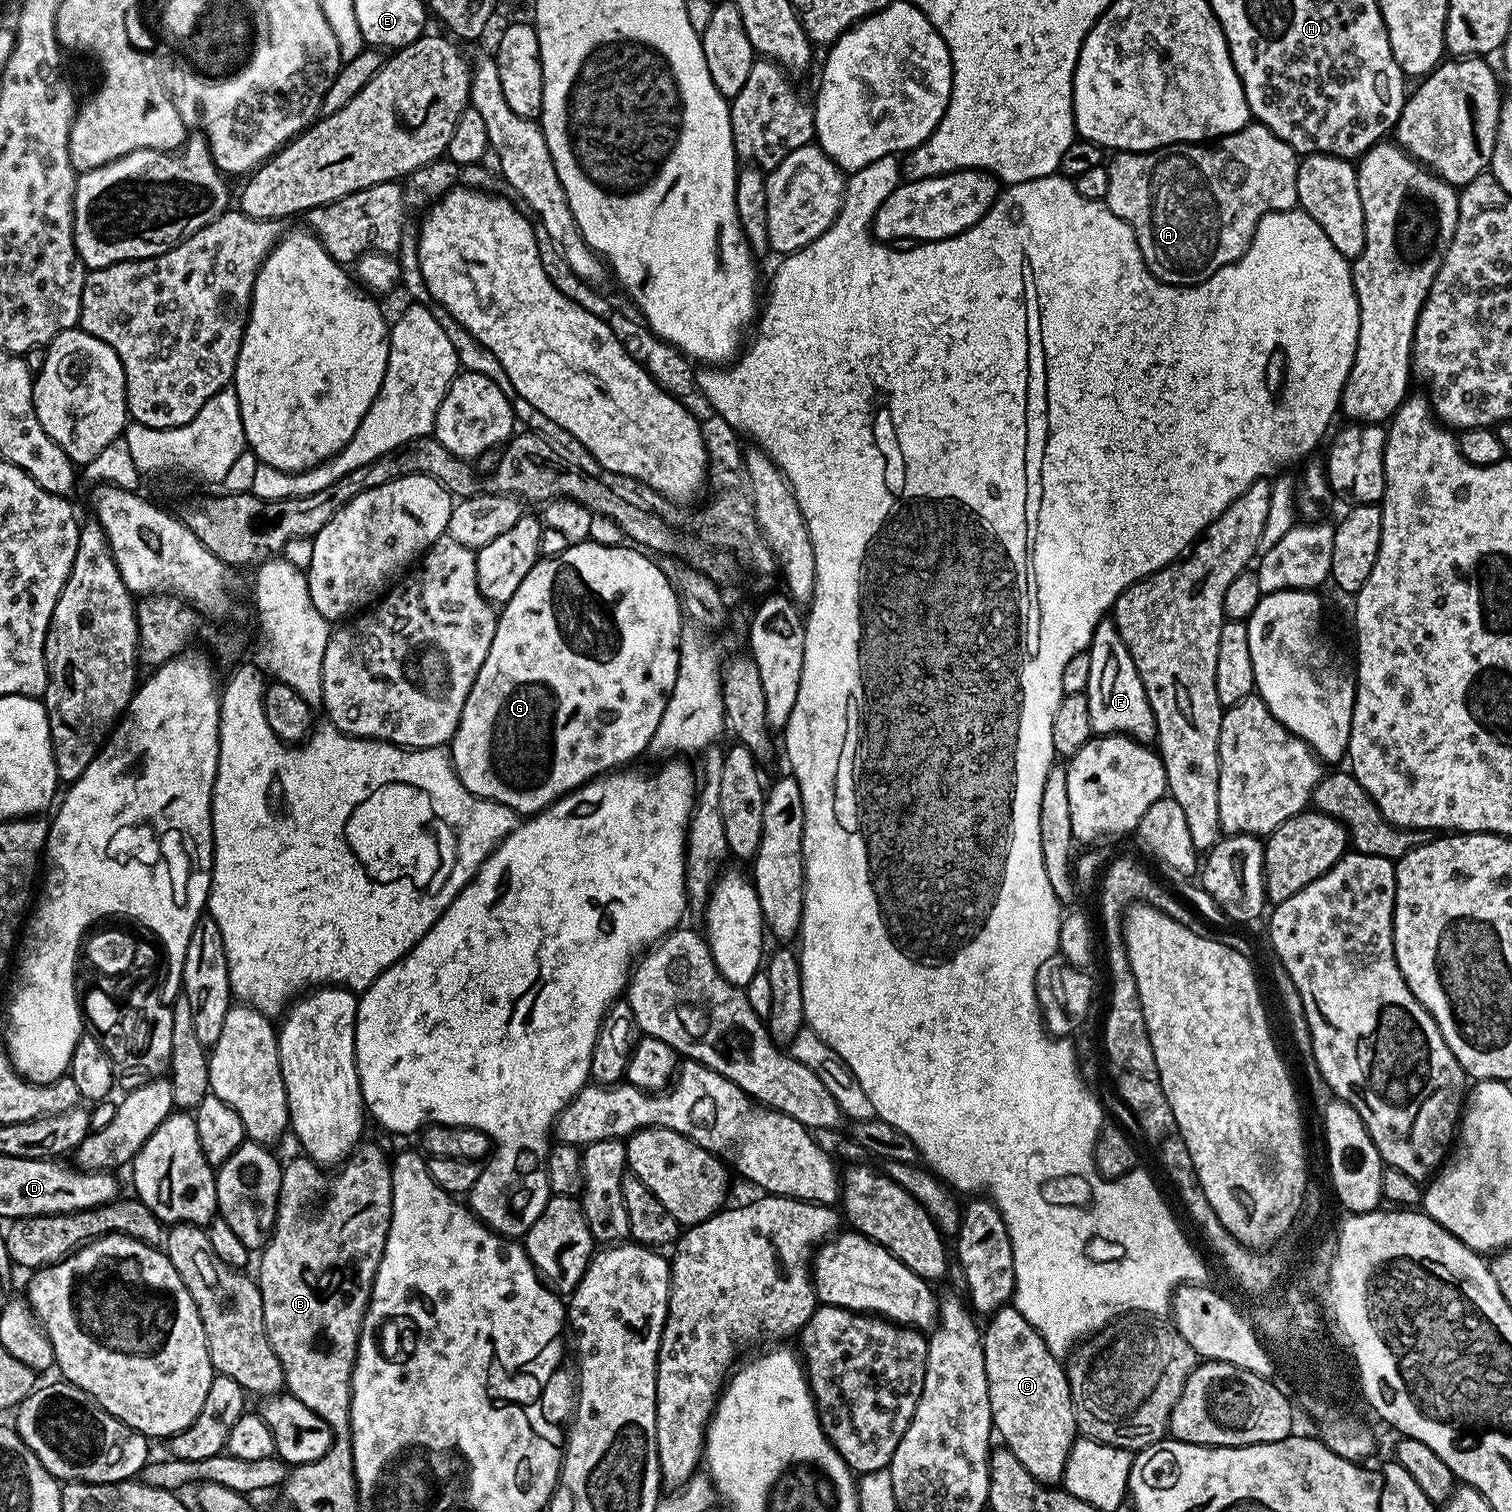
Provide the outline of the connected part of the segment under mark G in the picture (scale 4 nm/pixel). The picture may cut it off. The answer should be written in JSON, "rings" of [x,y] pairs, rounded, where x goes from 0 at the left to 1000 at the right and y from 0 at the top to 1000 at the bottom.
{"rings":[[[388,356],[384,359],[376,359],[376,362],[372,364],[372,366],[355,370],[351,380],[345,382],[345,388],[340,390],[340,396],[337,396],[336,399],[330,403],[327,425],[324,425],[321,438],[319,438],[319,443],[316,443],[313,454],[308,462],[308,467],[306,467],[306,475],[298,490],[299,507],[302,509],[302,514],[304,515],[309,524],[317,526],[318,529],[329,529],[329,531],[339,534],[342,538],[354,538],[359,537],[367,529],[370,529],[376,524],[379,524],[380,521],[384,521],[386,519],[389,519],[401,511],[412,509],[417,506],[415,505],[420,500],[426,500],[428,498],[429,492],[435,481],[438,470],[440,470],[441,463],[446,456],[446,447],[451,437],[450,415],[453,410],[451,407],[451,397],[445,384],[444,386],[441,380],[431,370],[433,370],[421,361],[401,361]]]}

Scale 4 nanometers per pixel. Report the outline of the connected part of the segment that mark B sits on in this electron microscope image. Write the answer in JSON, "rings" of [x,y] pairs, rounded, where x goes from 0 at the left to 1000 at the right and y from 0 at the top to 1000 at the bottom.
{"rings":[[[239,756],[235,761],[230,765],[229,769],[219,778],[219,774],[215,774],[203,765],[196,764],[196,767],[187,771],[185,776],[185,795],[183,797],[183,812],[181,812],[177,822],[175,823],[172,831],[172,844],[171,849],[173,856],[175,864],[175,876],[179,890],[181,896],[184,896],[184,901],[187,901],[188,906],[188,915],[190,920],[196,923],[203,931],[208,933],[215,938],[220,937],[233,936],[233,907],[235,903],[235,894],[238,887],[238,878],[241,874],[241,867],[243,866],[243,861],[246,859],[246,851],[251,833],[255,824],[257,812],[259,808],[259,771],[257,765],[254,765],[254,762],[249,757]]]}

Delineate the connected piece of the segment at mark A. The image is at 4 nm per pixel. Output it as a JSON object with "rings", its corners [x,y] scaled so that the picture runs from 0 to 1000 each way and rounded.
{"rings":[[[826,81],[821,86],[819,86],[816,89],[811,89],[801,94],[773,95],[771,98],[765,98],[762,101],[739,101],[732,106],[731,110],[734,115],[734,126],[731,126],[731,131],[729,134],[732,135],[733,139],[739,144],[742,144],[749,150],[758,176],[762,179],[763,183],[765,183],[770,188],[781,189],[794,188],[798,184],[803,182],[808,176],[815,175],[820,171],[820,169],[825,165],[825,162],[828,161],[828,156],[831,154],[832,147],[837,142],[850,140],[858,137],[858,102],[851,94],[848,94],[848,91],[845,91],[845,89],[843,89],[837,82],[833,81]]]}

